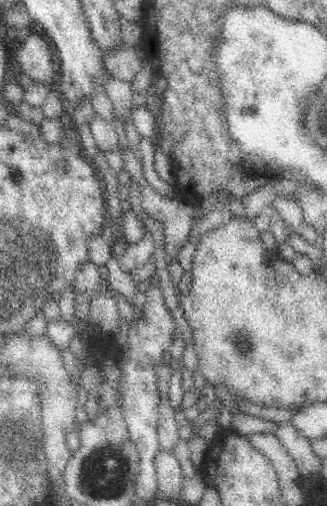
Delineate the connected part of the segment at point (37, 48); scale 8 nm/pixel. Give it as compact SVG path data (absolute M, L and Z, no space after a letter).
M37 30L26 40L24 46L17 51L18 64L26 72L26 75L32 79L34 84L44 84L44 86L48 86L48 91L54 89L52 88L54 83L54 66L52 66L52 55L46 36Z

